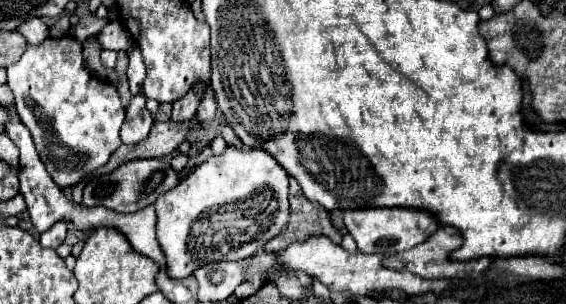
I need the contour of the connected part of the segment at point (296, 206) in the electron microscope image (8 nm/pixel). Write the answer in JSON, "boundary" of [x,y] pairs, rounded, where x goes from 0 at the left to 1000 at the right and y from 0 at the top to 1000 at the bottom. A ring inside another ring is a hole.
{"boundary":[[[521,586],[511,592],[511,678],[514,730],[479,796],[472,796],[472,829],[504,822],[514,796],[535,796],[535,783],[546,783],[549,770],[571,770],[592,803],[602,803],[602,770],[588,750],[581,697],[571,691],[571,678],[542,658]]]}

